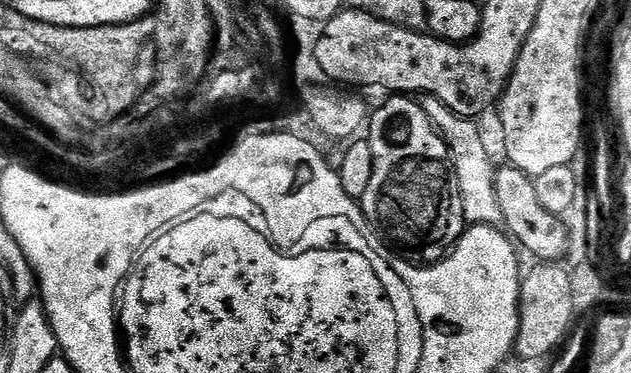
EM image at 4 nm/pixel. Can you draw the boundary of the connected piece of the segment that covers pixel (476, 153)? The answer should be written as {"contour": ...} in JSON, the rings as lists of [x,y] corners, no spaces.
{"contour":[[[423,95],[420,103],[450,150],[454,183],[458,186],[460,202],[464,206],[464,218],[467,225],[487,224],[490,227],[499,227],[502,224],[502,215],[494,193],[494,173],[496,168],[495,165],[490,165],[490,152],[486,149],[486,140],[482,137],[481,130],[474,125],[477,123],[473,119],[457,116],[455,112],[448,110],[448,106],[444,106],[444,102],[437,100],[435,96]]]}

